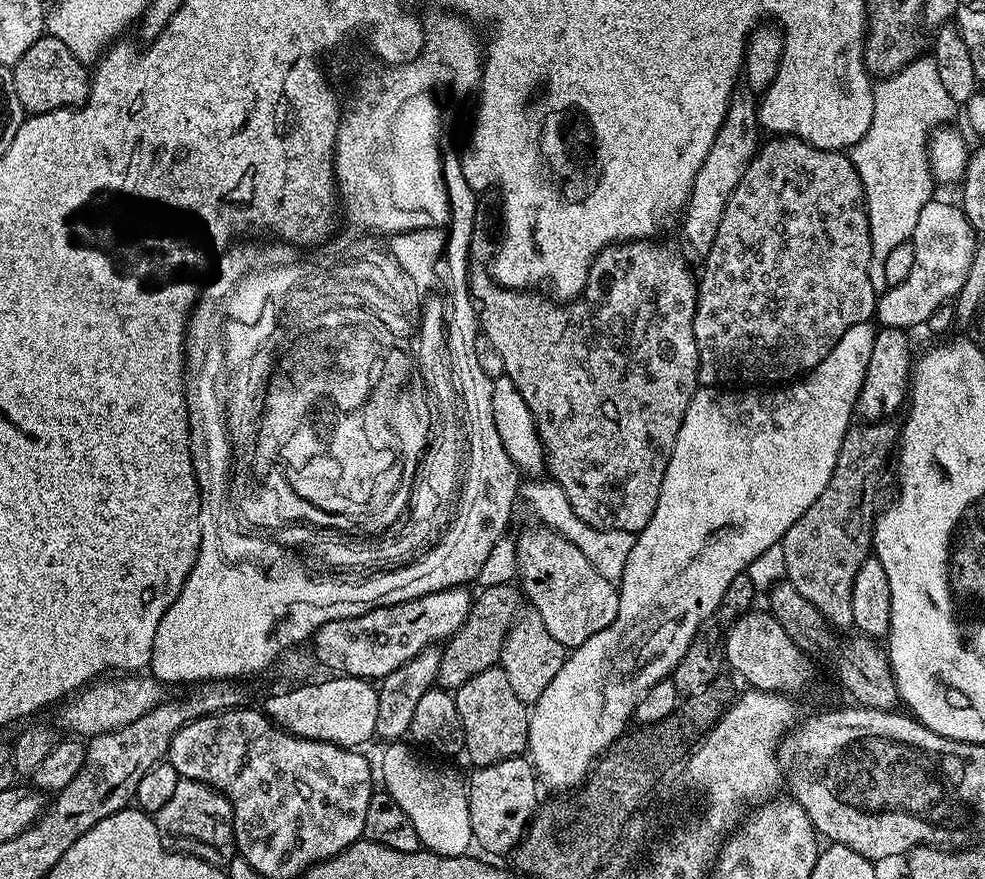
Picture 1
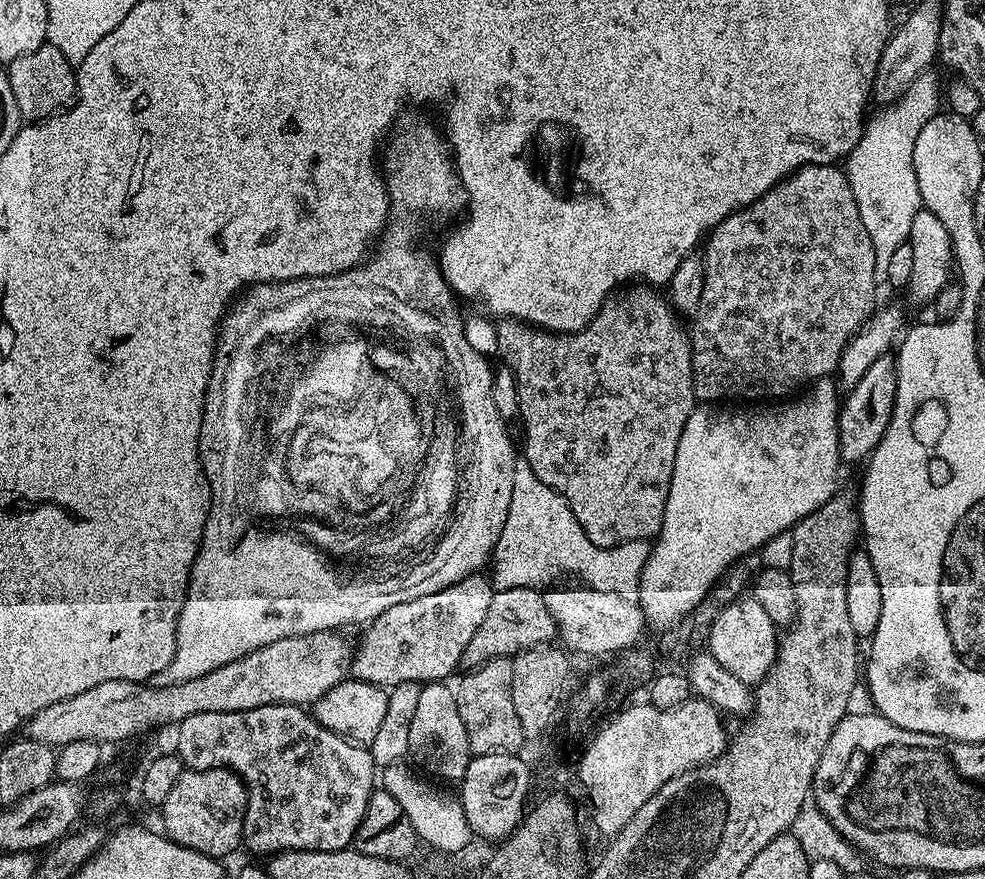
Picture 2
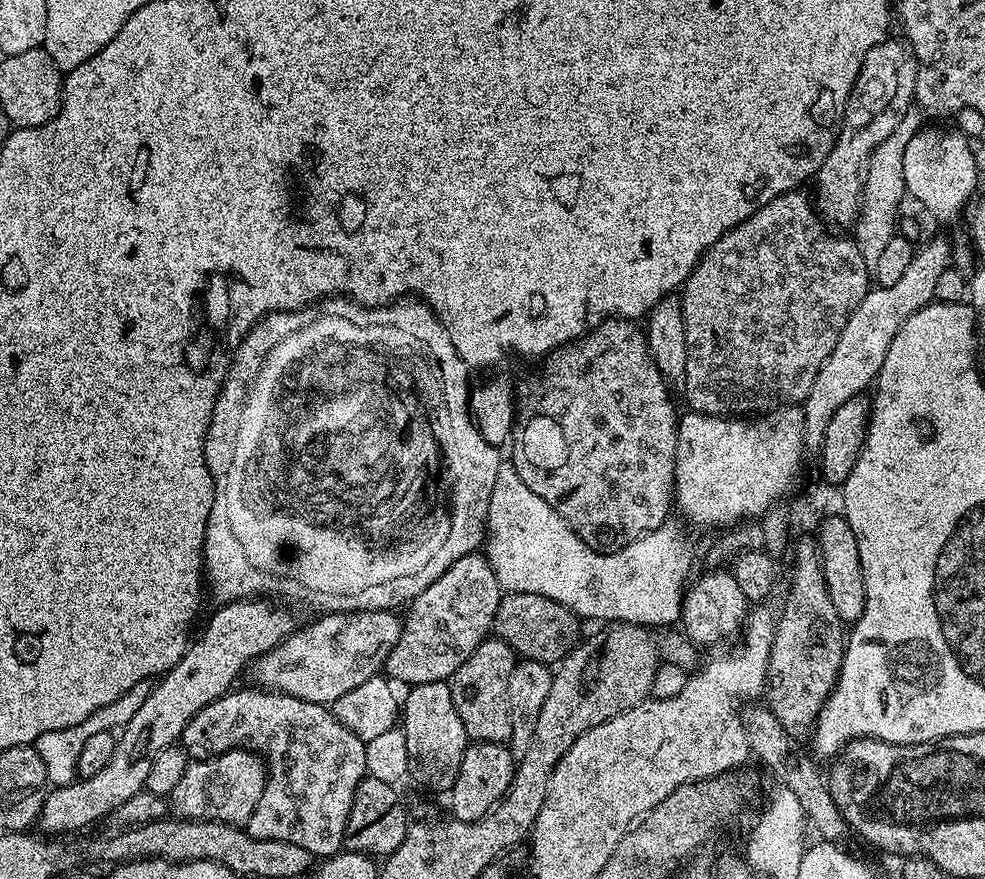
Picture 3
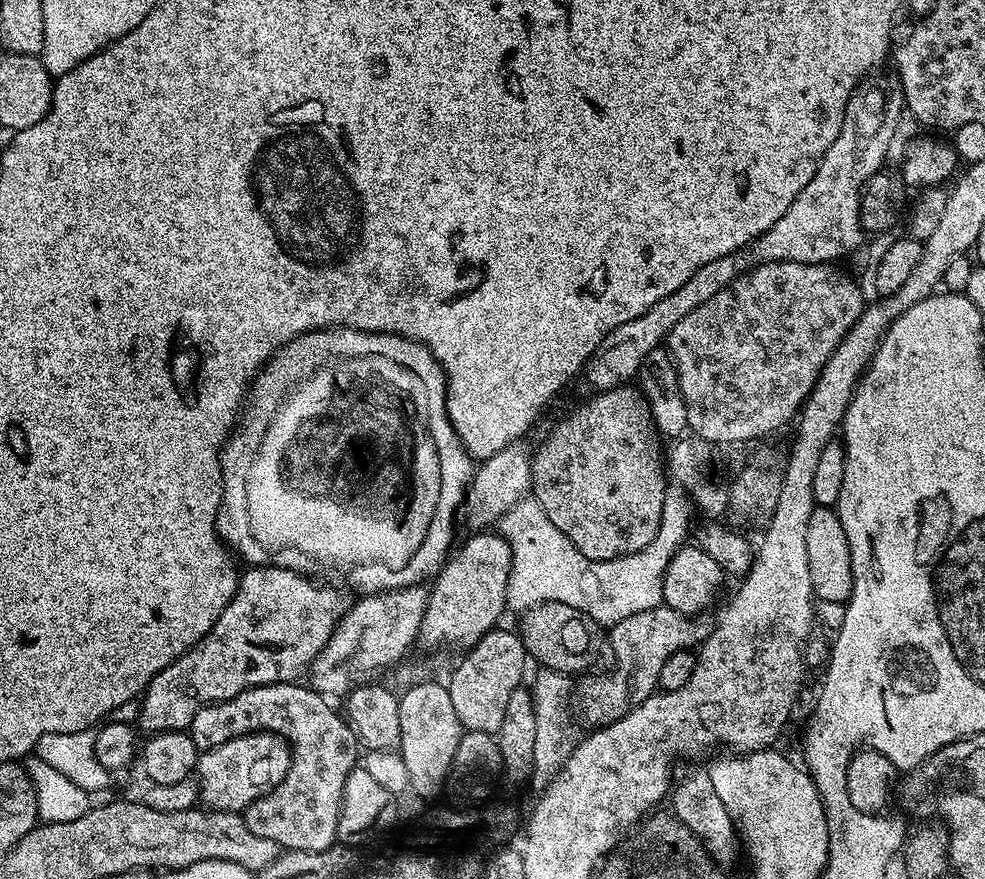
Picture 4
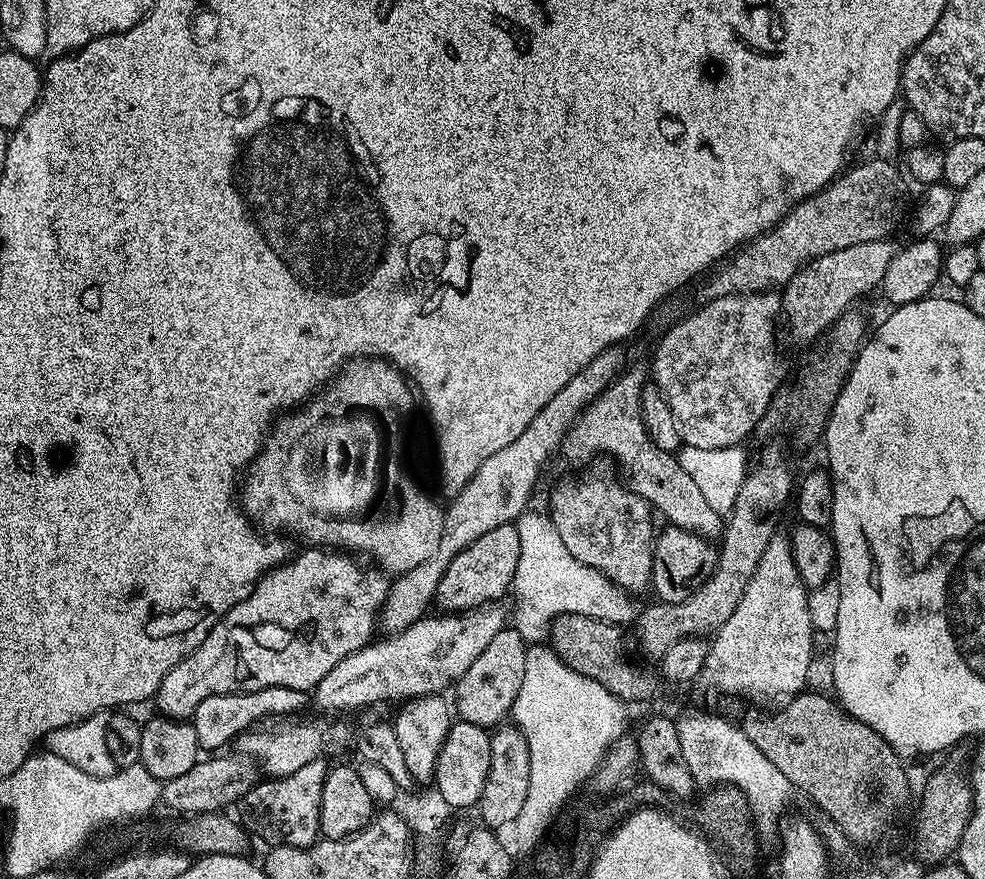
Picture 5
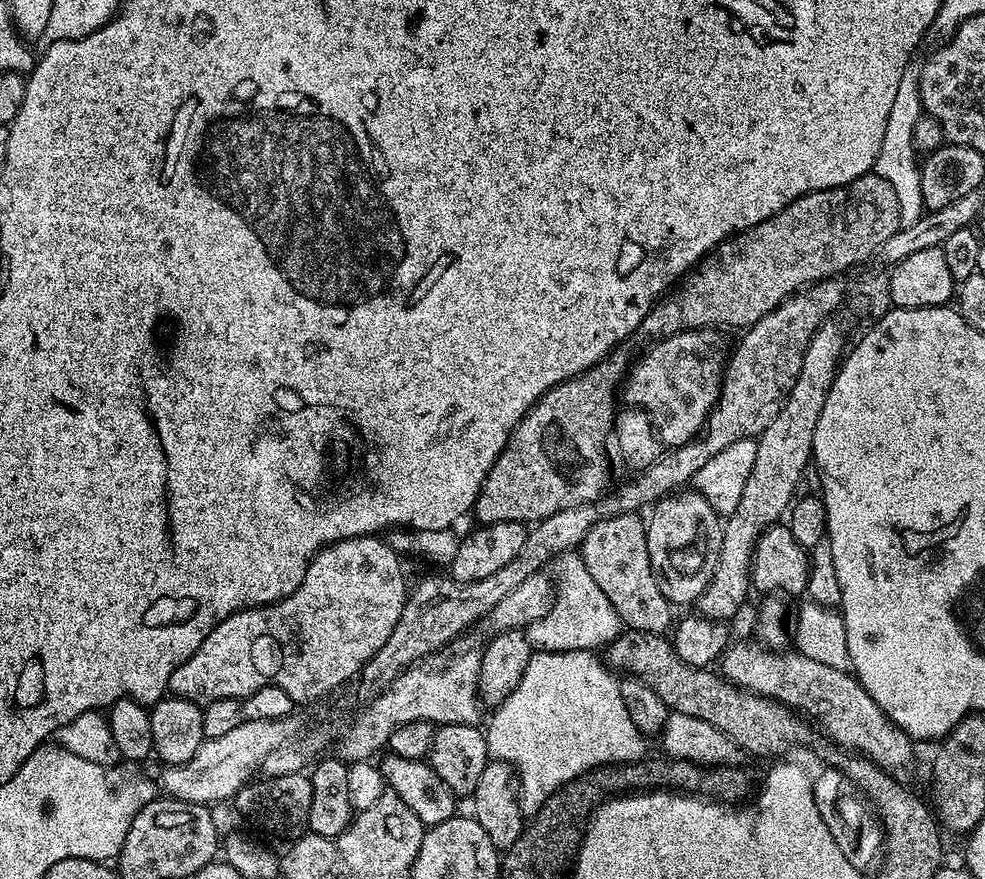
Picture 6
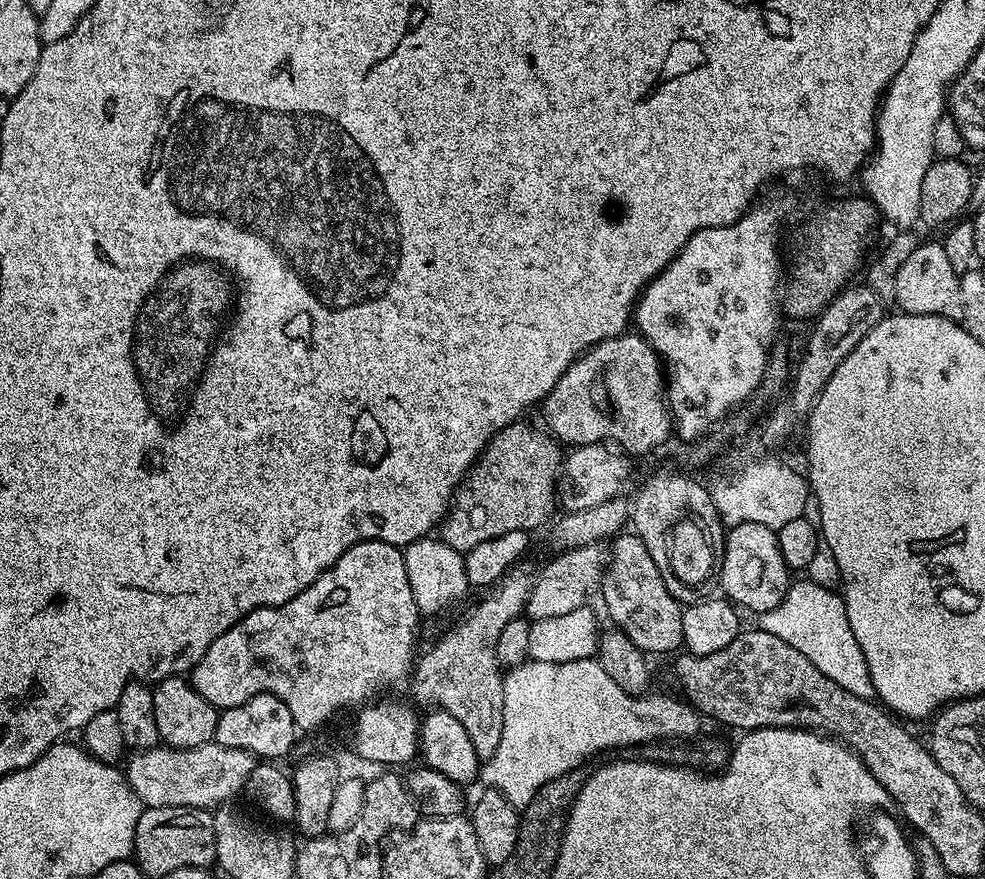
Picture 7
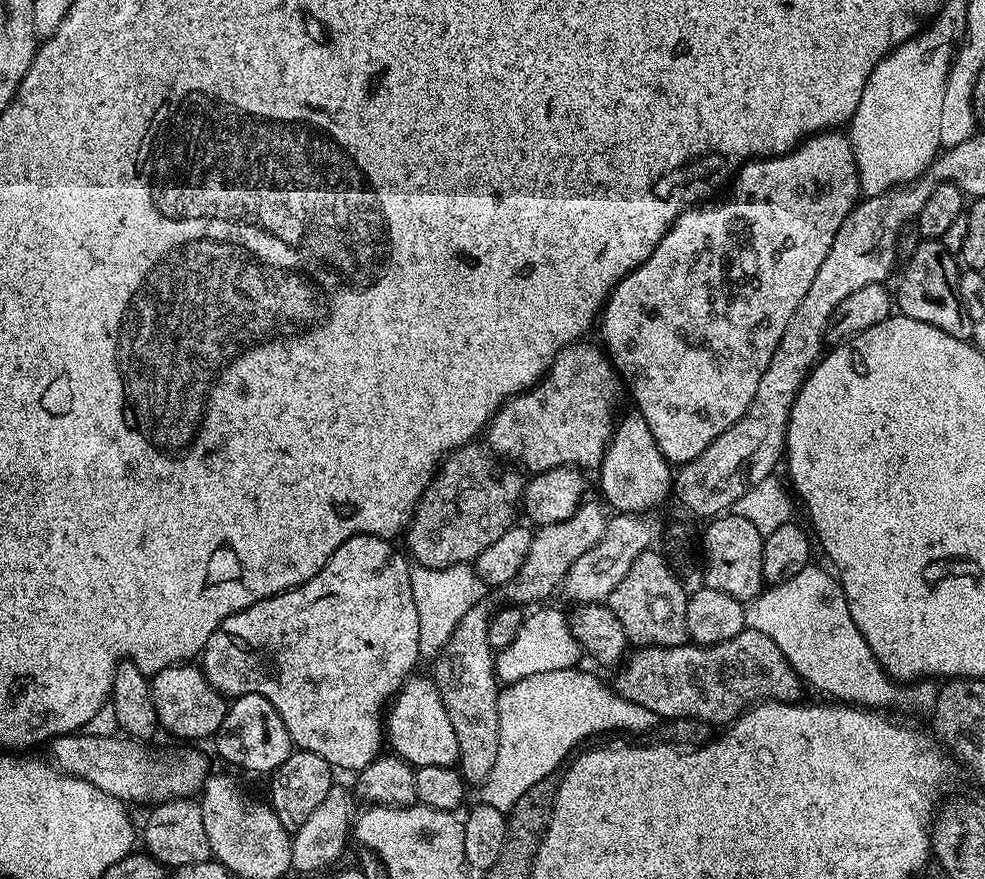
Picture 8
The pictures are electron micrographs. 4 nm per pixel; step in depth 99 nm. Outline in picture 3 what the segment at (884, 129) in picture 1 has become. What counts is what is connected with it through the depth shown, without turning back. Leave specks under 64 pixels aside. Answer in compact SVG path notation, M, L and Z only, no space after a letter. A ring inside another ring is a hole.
M909 110L902 118L902 122L894 126L894 134L890 134L890 138L886 138L879 144L872 152L872 157L868 159L868 168L864 171L864 195L860 201L860 215L854 228L854 239L859 249L862 250L862 256L866 258L866 266L869 270L875 270L878 266L876 260L880 260L890 238L897 235L898 215L896 216L896 211L899 210L900 203L906 200L903 159L910 138L915 136L921 127L921 113Z

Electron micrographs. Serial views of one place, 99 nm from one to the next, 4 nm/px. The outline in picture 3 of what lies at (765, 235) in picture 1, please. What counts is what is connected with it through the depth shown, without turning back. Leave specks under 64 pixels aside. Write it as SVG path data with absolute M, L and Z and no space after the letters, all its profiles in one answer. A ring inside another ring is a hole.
M793 190L774 198L774 202L766 202L766 206L750 214L746 222L734 226L725 236L718 238L718 242L714 242L711 250L704 253L694 271L688 275L688 281L682 285L686 334L686 372L682 391L688 399L687 407L691 411L707 416L748 418L753 414L770 412L773 408L799 405L810 394L810 386L814 386L814 378L818 378L822 362L830 358L830 350L834 350L838 334L842 334L842 326L846 326L846 318L854 314L854 306L858 306L858 302L862 302L862 298L867 294L870 287L870 270L855 239L851 235L835 236L832 232L824 232L825 225L813 201L809 197L807 200L802 193L803 191Z

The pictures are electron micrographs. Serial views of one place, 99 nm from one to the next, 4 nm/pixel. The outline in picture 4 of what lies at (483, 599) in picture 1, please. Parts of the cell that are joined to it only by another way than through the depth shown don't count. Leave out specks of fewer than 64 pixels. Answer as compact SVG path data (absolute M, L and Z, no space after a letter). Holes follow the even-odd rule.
M546 602L528 609L519 617L520 641L524 644L525 653L540 663L541 669L565 674L584 674L606 648L606 632L590 614L574 610L562 602Z

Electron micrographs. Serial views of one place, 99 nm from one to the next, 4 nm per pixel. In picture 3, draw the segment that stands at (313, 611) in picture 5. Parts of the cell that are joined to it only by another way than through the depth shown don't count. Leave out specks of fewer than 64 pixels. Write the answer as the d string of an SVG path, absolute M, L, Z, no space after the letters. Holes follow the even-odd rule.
M268 598L234 600L231 604L220 604L217 612L209 618L204 633L193 644L191 641L184 649L184 657L169 672L165 672L155 681L149 698L135 711L134 718L122 728L116 742L114 758L110 758L110 763L99 774L77 779L73 784L53 787L45 795L44 804L40 808L39 831L52 838L68 834L64 832L80 832L83 828L98 823L100 819L101 823L111 816L114 810L118 810L122 802L127 802L130 798L134 798L134 794L145 791L146 774L150 774L154 758L162 750L173 747L183 737L190 718L194 718L198 710L202 710L219 696L227 694L235 685L232 683L239 678L243 668L245 671L252 661L282 643L297 627L298 622L283 606L285 607L283 603L273 602Z

